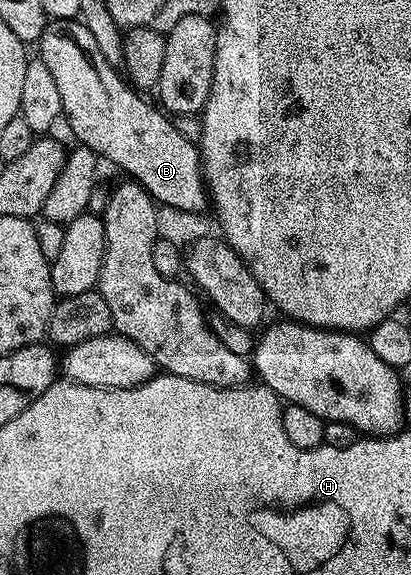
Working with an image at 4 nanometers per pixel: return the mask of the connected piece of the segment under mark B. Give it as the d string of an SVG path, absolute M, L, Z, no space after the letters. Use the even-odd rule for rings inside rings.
M81 20L51 21L42 33L42 41L37 43L36 50L56 80L65 121L70 121L70 130L78 137L77 141L81 145L88 147L99 159L106 161L107 158L112 165L119 166L126 173L123 175L140 183L159 207L184 214L202 214L205 211L206 204L208 206L208 182L204 177L199 147L195 143L193 146L153 101L145 102L141 98L143 95L131 89L119 71L108 66L95 37Z

